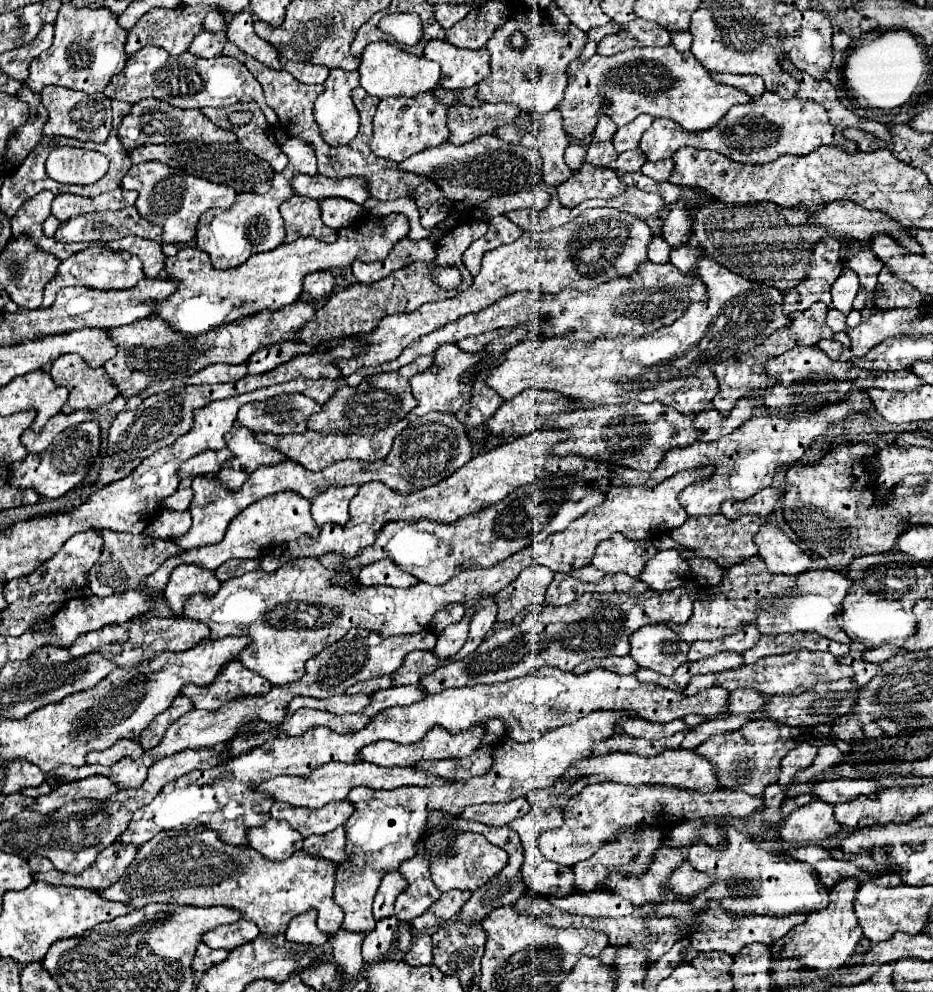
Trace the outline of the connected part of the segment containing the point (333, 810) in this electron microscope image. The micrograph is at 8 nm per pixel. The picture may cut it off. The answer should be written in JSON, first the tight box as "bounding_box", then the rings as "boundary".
{"bounding_box":[271,800,353,838],"boundary":[[[349,800],[325,804],[323,808],[291,808],[289,804],[275,802],[271,808],[271,818],[287,820],[291,828],[307,838],[311,834],[327,834],[335,830],[347,822],[351,812],[353,804]]]}

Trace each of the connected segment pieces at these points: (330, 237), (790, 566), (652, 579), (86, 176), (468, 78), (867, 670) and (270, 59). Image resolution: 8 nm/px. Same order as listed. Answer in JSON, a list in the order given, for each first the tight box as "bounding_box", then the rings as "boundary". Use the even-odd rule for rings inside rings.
[{"bounding_box":[279,196,337,242],"boundary":[[[291,196],[279,206],[279,212],[285,220],[285,242],[293,242],[301,236],[315,236],[323,242],[333,242],[337,238],[337,232],[321,222],[321,208],[317,200]]]},{"bounding_box":[755,526,813,574],"boundary":[[[761,526],[755,534],[759,556],[773,574],[801,574],[813,566],[813,558],[805,554],[783,530],[775,526]]]},{"bounding_box":[639,550,691,592],"boundary":[[[677,550],[657,552],[657,556],[647,562],[647,568],[643,568],[639,576],[641,582],[657,592],[669,592],[671,588],[683,586],[687,578],[691,578],[691,568]]]},{"bounding_box":[47,146,109,184],"boundary":[[[59,146],[47,158],[47,176],[61,184],[93,184],[103,178],[109,162],[101,152]]]},{"bounding_box":[425,40,491,90],"boundary":[[[431,40],[425,46],[425,58],[439,62],[439,86],[445,90],[457,90],[479,84],[491,74],[491,64],[485,48],[463,50],[455,48],[453,44],[447,44],[447,40]]]},{"bounding_box":[839,656,879,686],"boundary":[[[843,656],[839,660],[843,664],[849,664],[855,670],[855,680],[857,680],[859,686],[869,684],[869,680],[879,674],[879,666],[877,664],[871,664],[871,662],[865,662],[865,660],[853,660],[851,656]]]},{"bounding_box":[226,10,281,70],"boundary":[[[243,10],[234,16],[228,25],[226,35],[230,42],[239,46],[243,52],[251,54],[255,60],[275,70],[281,68],[275,48],[271,48],[271,44],[267,44],[253,32],[253,16],[249,10]]]}]

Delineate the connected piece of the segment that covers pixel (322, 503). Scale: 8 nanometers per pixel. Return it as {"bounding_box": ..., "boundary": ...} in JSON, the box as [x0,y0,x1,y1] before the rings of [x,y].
{"bounding_box":[311,486,357,528],"boundary":[[[357,486],[347,488],[327,488],[319,496],[311,498],[311,514],[321,528],[323,524],[347,524],[349,520],[349,502],[357,494]]]}

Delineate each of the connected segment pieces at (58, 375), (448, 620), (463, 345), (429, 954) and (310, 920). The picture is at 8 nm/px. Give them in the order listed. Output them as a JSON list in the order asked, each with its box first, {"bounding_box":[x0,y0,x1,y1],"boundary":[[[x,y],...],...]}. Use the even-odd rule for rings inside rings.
[{"bounding_box":[49,354,119,414],"boundary":[[[75,354],[59,356],[51,364],[49,374],[55,384],[69,390],[69,400],[63,406],[65,414],[77,412],[79,408],[99,408],[119,394],[103,368],[89,368],[85,360]]]},{"bounding_box":[429,602,465,634],"boundary":[[[459,602],[447,604],[443,610],[439,610],[439,612],[433,616],[429,628],[431,628],[435,634],[439,634],[445,626],[459,622],[459,620],[463,618],[463,614],[465,614],[465,606],[463,606],[463,604],[459,604]]]},{"bounding_box":[457,328,505,352],"boundary":[[[497,328],[497,330],[491,330],[491,332],[485,332],[481,336],[475,336],[475,338],[463,338],[457,342],[457,346],[463,350],[463,352],[483,352],[483,346],[489,344],[491,340],[495,340],[497,336],[503,336],[505,330],[503,328]]]},{"bounding_box":[405,934,433,966],"boundary":[[[419,934],[415,944],[405,954],[405,962],[411,966],[427,966],[433,960],[433,942],[429,934]]]},{"bounding_box":[285,912,327,946],"boundary":[[[307,912],[301,916],[295,916],[285,932],[289,942],[297,942],[297,944],[309,944],[309,946],[321,946],[327,936],[317,928],[315,924],[317,914],[315,912]]]}]

